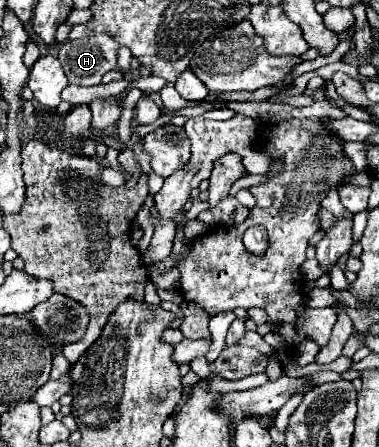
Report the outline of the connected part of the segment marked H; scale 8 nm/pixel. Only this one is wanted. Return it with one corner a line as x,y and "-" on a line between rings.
101,33
61,43
57,57
69,83
89,87
99,85
103,75
117,67
117,49
119,43

